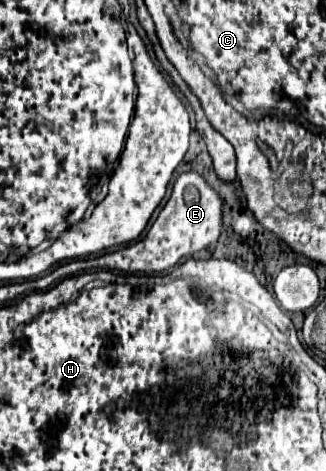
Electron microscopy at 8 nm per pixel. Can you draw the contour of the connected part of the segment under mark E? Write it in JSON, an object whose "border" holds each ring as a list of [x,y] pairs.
{"border":[[[186,171],[178,175],[178,179],[174,181],[172,195],[168,203],[162,207],[148,235],[138,243],[132,243],[128,247],[122,247],[118,251],[112,251],[94,259],[94,267],[100,267],[100,269],[108,267],[108,269],[118,269],[126,273],[166,271],[174,267],[182,257],[190,257],[220,239],[224,229],[222,207],[224,207],[224,201],[208,183],[204,183],[204,177],[196,171]]]}

